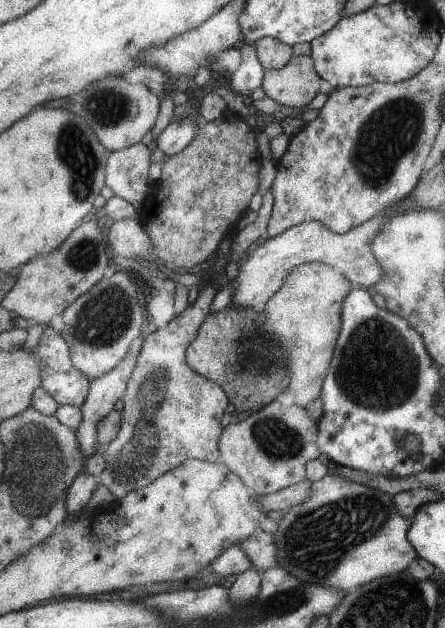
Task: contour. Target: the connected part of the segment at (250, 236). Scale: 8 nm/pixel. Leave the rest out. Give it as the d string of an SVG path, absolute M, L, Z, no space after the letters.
M268 189L261 197L261 207L257 211L257 217L254 222L238 231L237 237L231 244L231 260L237 261L237 254L250 248L250 244L254 244L256 240L261 240L265 237L265 230L269 219L269 214L272 208L273 196L271 190Z

